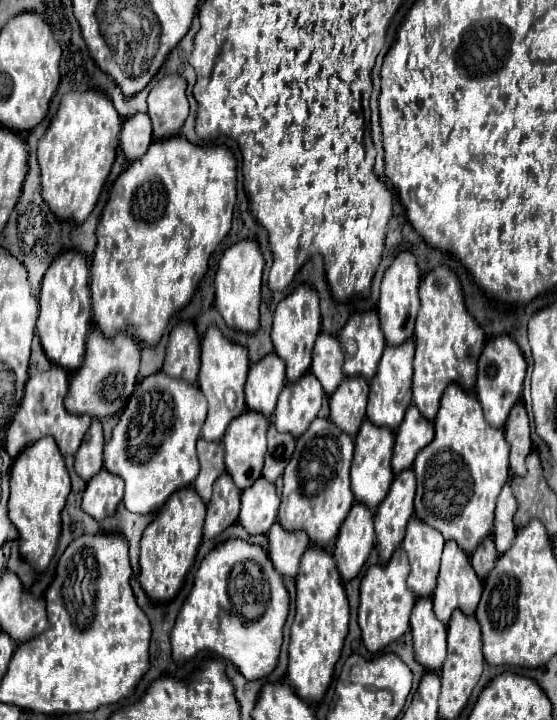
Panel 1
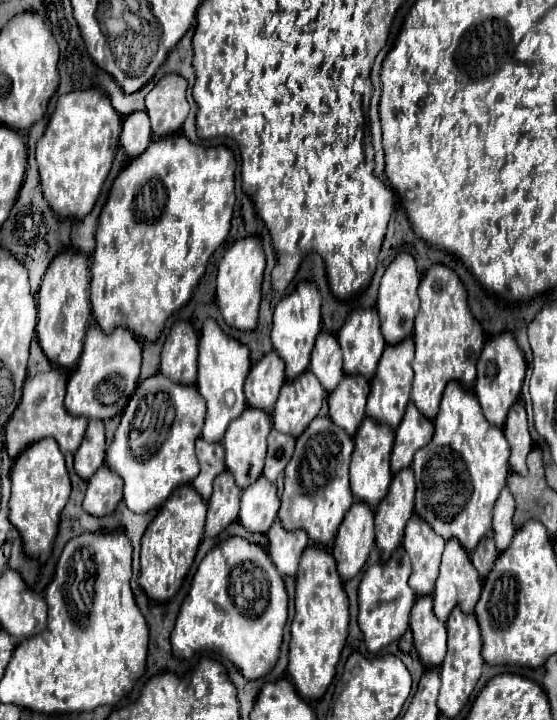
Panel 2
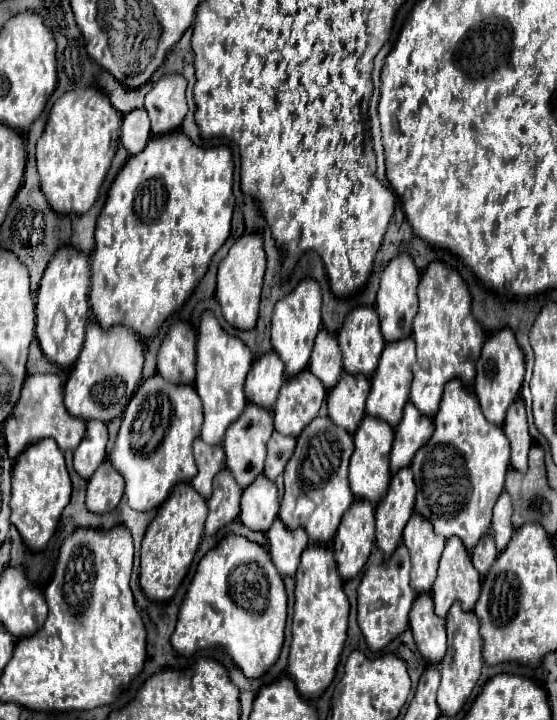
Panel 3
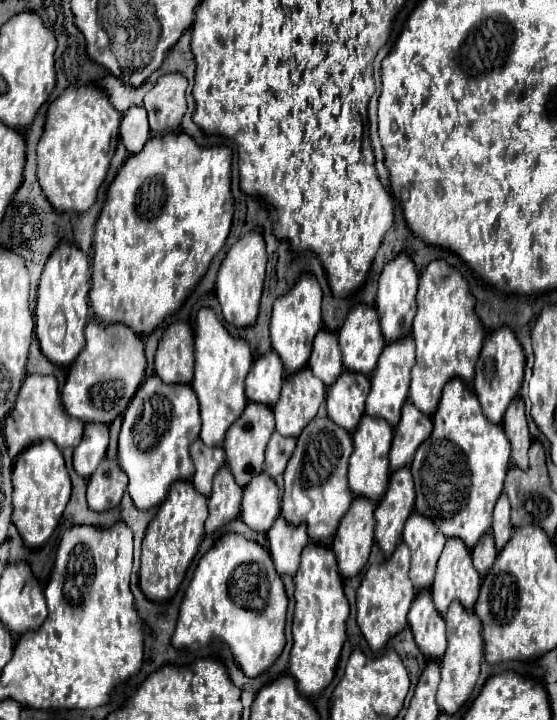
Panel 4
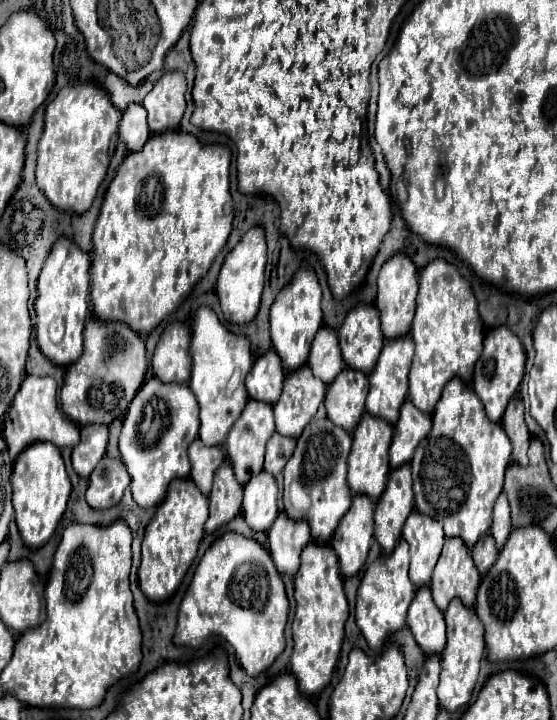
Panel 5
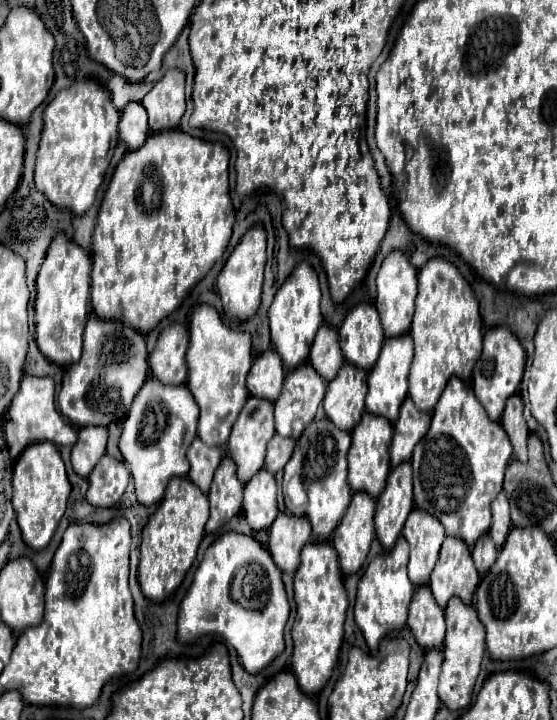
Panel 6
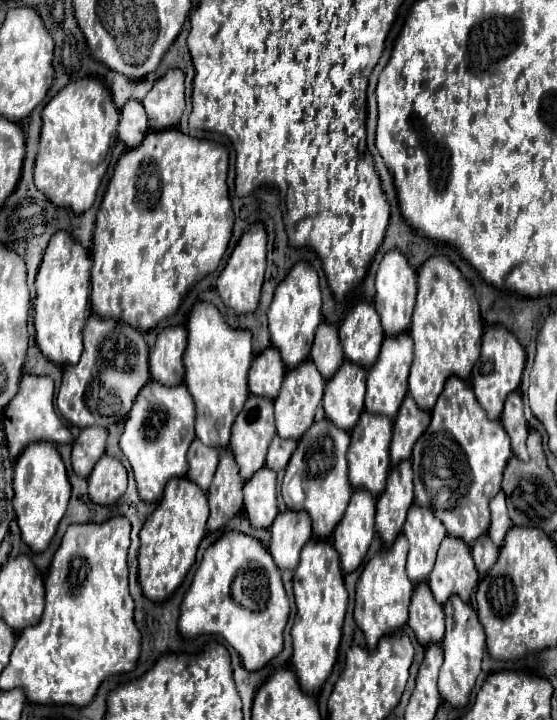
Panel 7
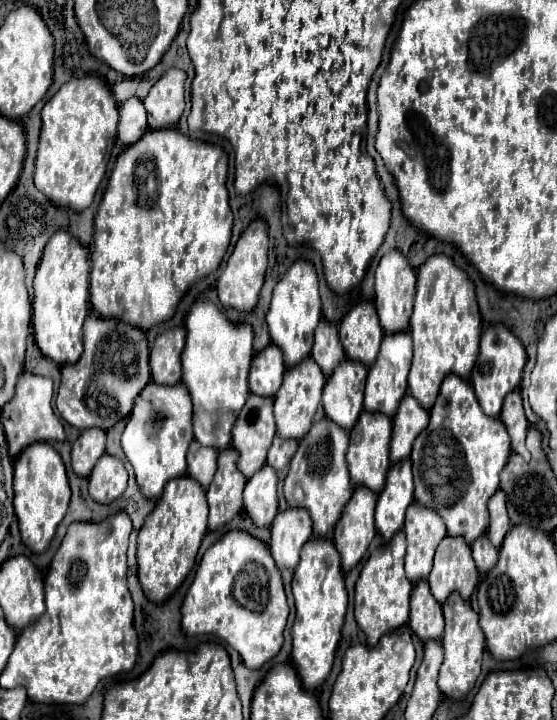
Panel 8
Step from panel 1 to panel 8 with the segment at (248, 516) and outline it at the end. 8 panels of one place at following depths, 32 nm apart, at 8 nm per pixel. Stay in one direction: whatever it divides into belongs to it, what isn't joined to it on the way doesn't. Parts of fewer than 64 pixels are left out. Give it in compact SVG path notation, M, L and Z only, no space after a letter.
M262 466L244 486L244 510L256 526L270 526L278 514L278 476L270 466Z

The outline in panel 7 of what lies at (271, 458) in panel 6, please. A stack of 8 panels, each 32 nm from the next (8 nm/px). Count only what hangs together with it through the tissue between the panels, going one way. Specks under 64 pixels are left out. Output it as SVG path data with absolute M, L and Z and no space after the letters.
M274 436L274 440L268 446L268 456L266 456L266 468L278 472L284 470L292 452L296 450L296 440L284 440L280 436Z

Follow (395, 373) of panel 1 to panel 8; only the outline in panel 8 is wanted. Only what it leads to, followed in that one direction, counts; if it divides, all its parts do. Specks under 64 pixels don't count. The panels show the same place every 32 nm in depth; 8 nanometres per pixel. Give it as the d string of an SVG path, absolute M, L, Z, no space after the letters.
M398 332L398 334L386 334L382 340L382 348L378 352L376 362L368 370L366 380L366 394L364 394L364 408L370 412L382 412L386 416L394 416L402 396L408 390L408 370L412 362L412 336L410 332Z

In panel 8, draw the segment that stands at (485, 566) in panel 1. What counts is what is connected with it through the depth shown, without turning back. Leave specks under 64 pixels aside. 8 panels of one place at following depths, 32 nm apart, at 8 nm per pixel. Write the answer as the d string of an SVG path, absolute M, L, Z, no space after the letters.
M480 536L474 544L472 544L472 556L476 562L476 568L480 574L486 574L488 570L494 568L496 560L498 560L498 550L490 544L488 536Z

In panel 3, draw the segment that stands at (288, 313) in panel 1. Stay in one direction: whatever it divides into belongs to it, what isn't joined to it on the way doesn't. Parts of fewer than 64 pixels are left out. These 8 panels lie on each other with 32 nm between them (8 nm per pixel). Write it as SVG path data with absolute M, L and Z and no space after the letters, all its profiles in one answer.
M304 278L288 296L276 302L274 306L274 316L272 316L272 346L278 352L278 356L286 364L286 376L296 376L302 372L302 368L308 368L310 352L314 346L314 338L318 330L322 328L322 318L320 318L320 304L322 304L322 294L320 286L312 278Z

